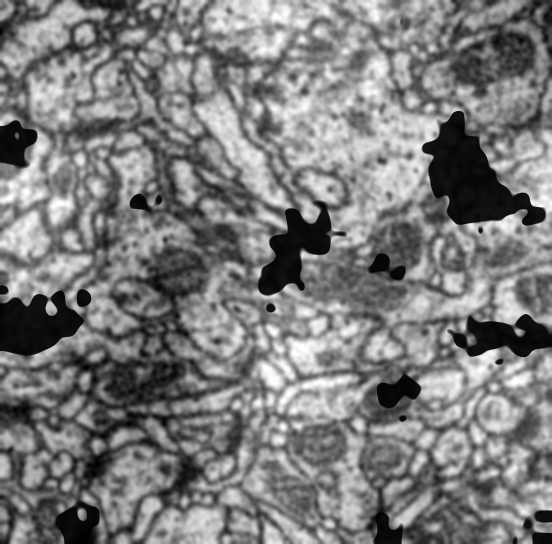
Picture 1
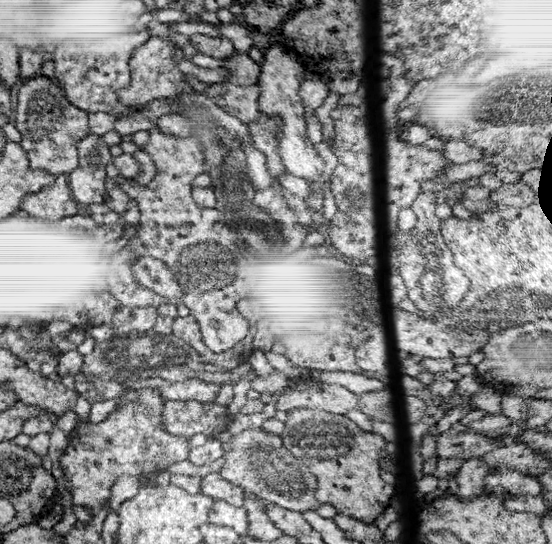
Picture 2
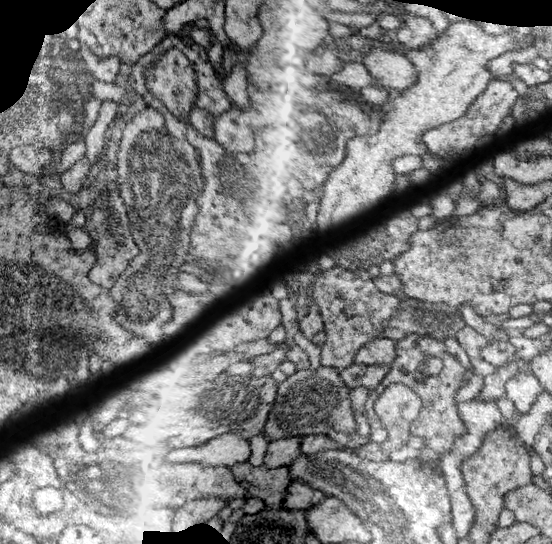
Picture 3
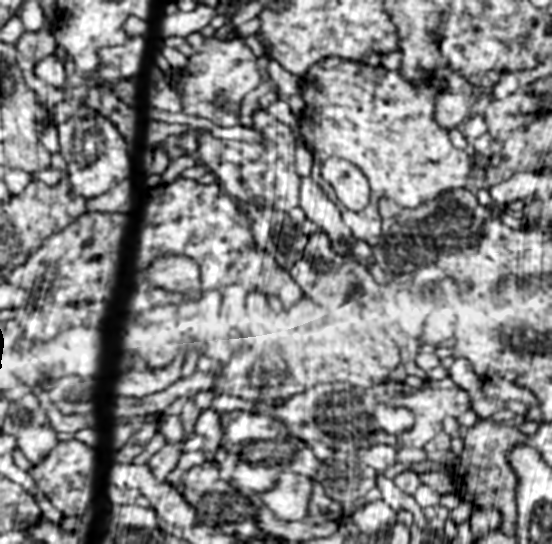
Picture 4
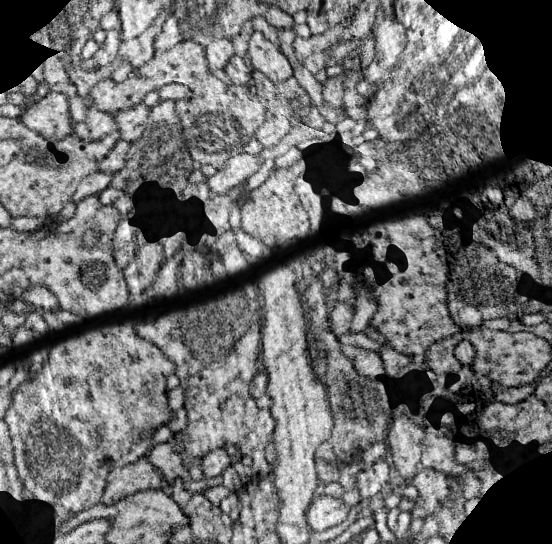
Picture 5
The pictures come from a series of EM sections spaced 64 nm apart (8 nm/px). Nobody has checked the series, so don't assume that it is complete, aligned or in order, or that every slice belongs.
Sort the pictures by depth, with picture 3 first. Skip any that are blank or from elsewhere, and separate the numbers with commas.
3, 5, 2, 1, 4

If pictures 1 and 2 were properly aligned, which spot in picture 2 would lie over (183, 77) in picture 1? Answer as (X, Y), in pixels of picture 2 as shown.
(249, 75)

